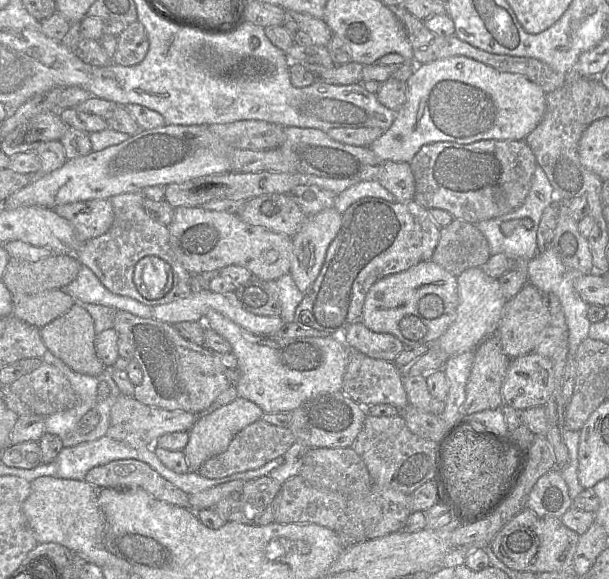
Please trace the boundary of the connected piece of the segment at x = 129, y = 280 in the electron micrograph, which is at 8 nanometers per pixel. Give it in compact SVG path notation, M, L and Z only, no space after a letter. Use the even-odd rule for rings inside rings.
M142 191L115 195L109 200L113 207L114 220L107 232L83 243L75 253L81 266L88 267L111 292L131 297L145 305L157 306L186 298L190 295L190 274L177 259L170 241L168 226L152 219L144 210L145 196ZM145 256L157 256L166 261L173 271L173 285L162 298L149 300L141 296L133 282L137 262Z

